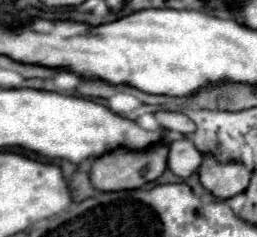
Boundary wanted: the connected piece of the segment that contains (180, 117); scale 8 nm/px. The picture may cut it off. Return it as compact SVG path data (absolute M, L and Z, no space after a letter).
M160 110L154 114L158 124L168 130L170 134L176 134L176 136L190 136L194 134L196 130L196 124L182 112L166 112L166 110Z

